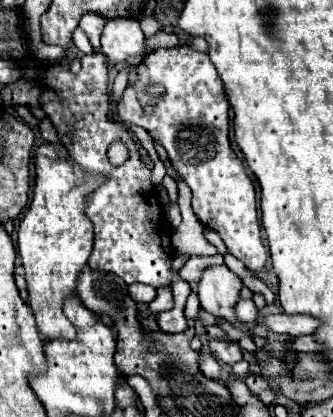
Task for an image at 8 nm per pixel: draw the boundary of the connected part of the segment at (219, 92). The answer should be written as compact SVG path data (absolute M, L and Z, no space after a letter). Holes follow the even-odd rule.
M190 46L160 48L160 50L154 50L152 54L148 54L138 66L138 82L130 84L126 88L122 100L116 106L116 118L118 118L118 122L136 124L136 126L146 128L166 148L168 160L172 162L174 170L186 180L186 184L190 186L190 190L194 194L192 196L192 210L198 216L198 220L204 226L208 226L220 234L220 238L224 240L224 244L232 256L242 260L252 272L256 272L256 274L262 272L262 268L268 260L268 252L266 252L262 238L260 238L260 224L258 224L258 212L256 212L256 192L254 192L254 184L252 184L250 176L244 170L244 164L230 148L228 100L224 98L222 80L218 78L216 68L212 66L208 54L196 52ZM150 82L162 84L164 94L160 94L160 96L148 94L146 86ZM146 102L156 104L156 112L152 116L142 112L142 106Z

